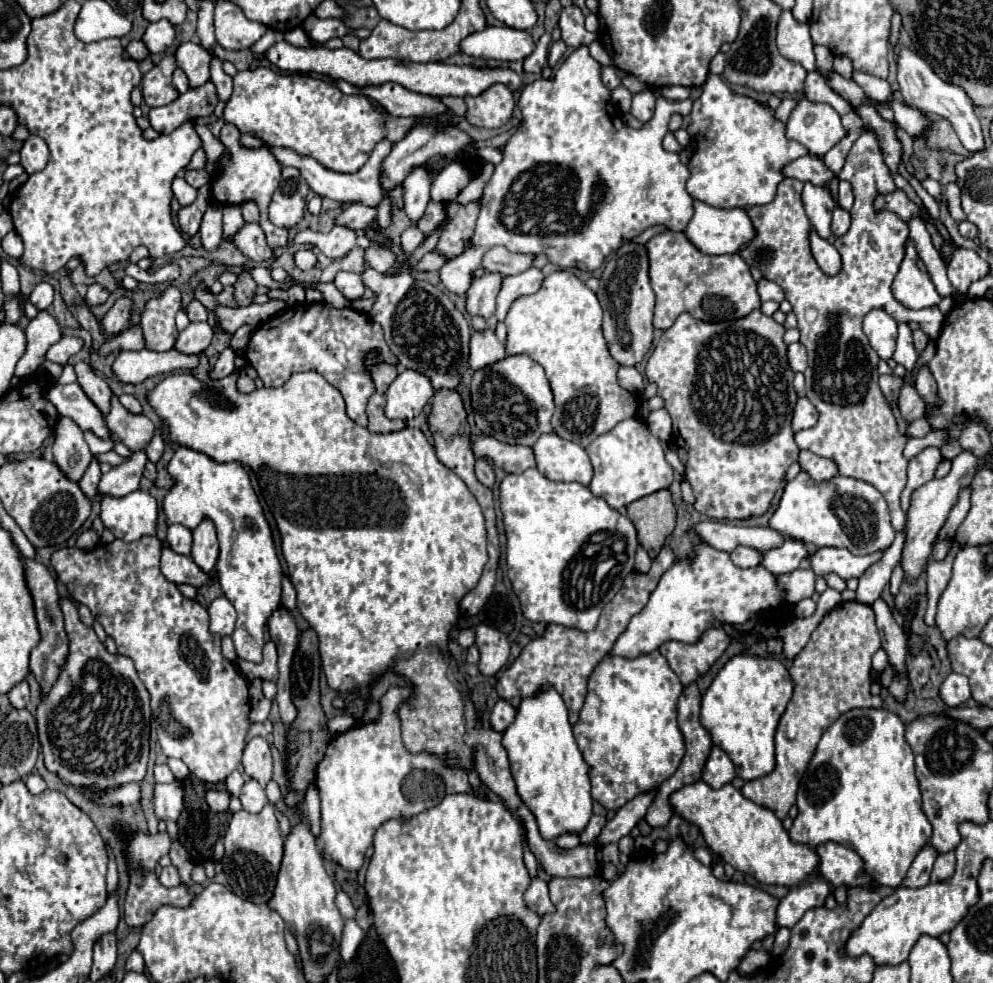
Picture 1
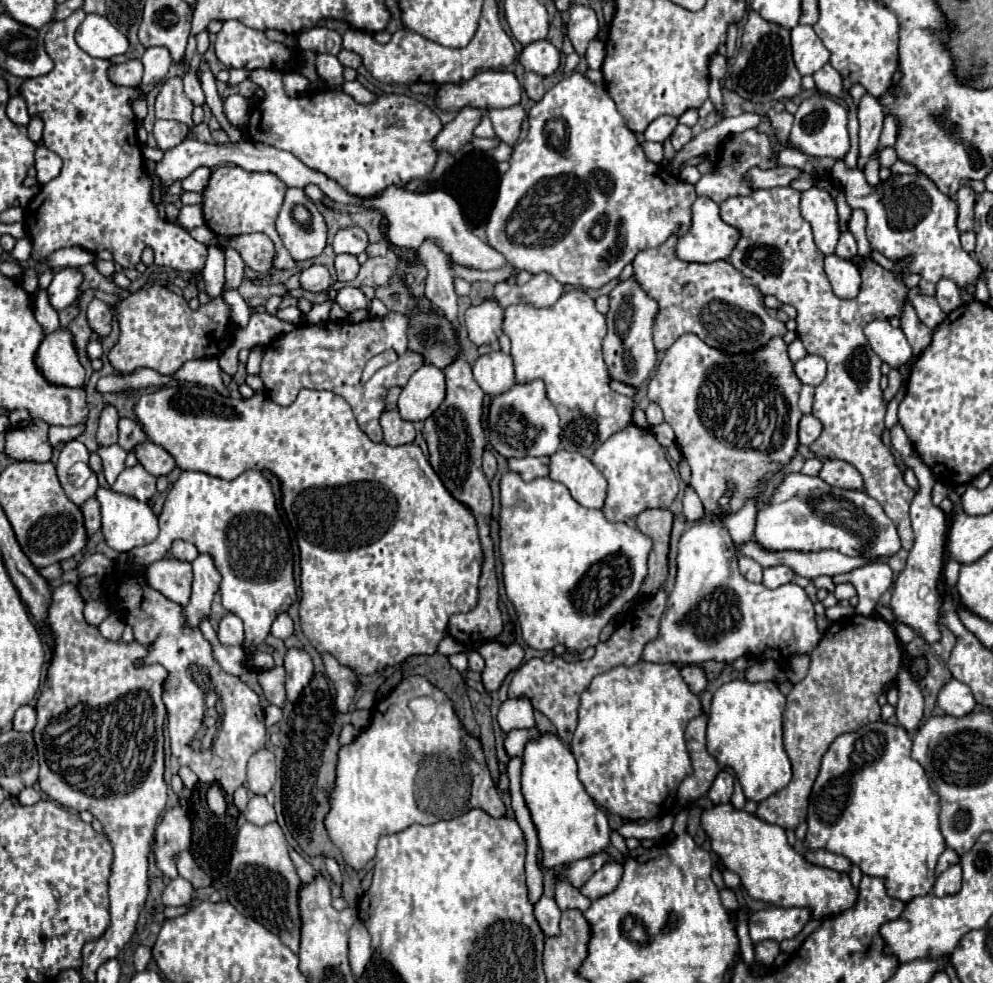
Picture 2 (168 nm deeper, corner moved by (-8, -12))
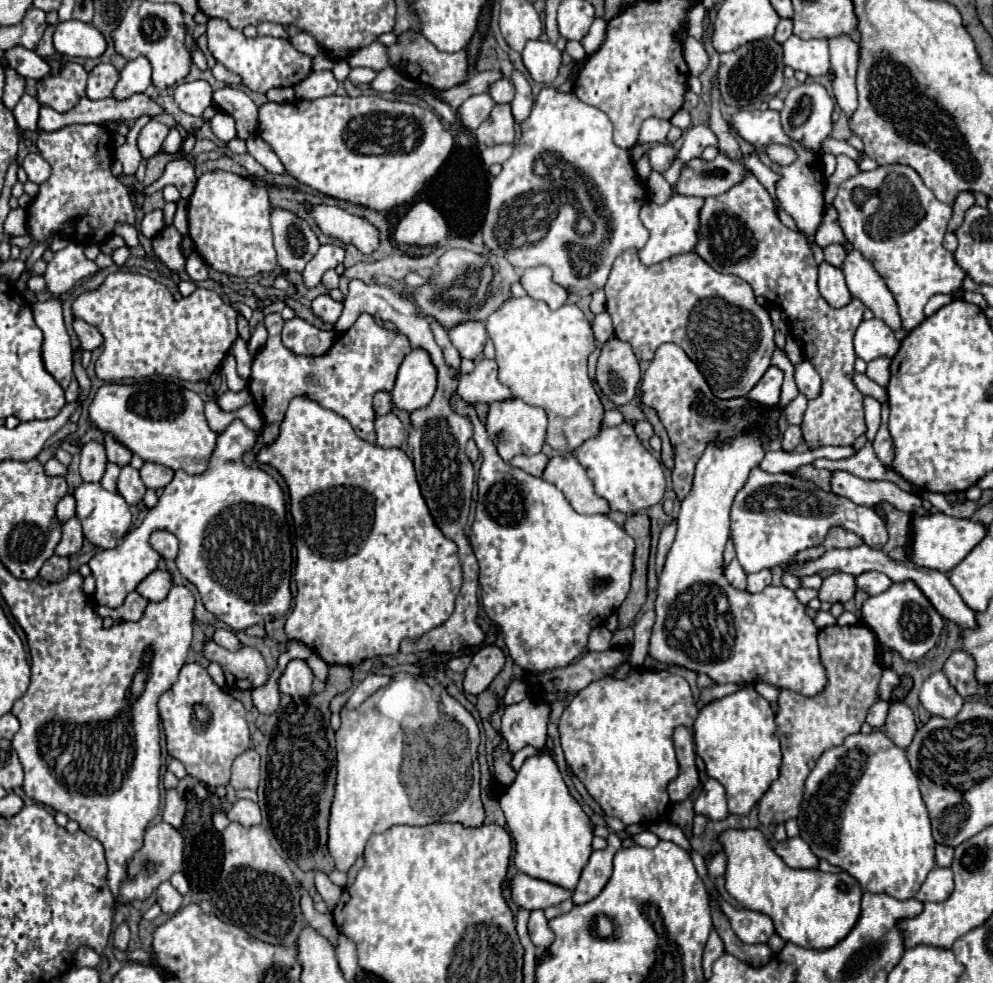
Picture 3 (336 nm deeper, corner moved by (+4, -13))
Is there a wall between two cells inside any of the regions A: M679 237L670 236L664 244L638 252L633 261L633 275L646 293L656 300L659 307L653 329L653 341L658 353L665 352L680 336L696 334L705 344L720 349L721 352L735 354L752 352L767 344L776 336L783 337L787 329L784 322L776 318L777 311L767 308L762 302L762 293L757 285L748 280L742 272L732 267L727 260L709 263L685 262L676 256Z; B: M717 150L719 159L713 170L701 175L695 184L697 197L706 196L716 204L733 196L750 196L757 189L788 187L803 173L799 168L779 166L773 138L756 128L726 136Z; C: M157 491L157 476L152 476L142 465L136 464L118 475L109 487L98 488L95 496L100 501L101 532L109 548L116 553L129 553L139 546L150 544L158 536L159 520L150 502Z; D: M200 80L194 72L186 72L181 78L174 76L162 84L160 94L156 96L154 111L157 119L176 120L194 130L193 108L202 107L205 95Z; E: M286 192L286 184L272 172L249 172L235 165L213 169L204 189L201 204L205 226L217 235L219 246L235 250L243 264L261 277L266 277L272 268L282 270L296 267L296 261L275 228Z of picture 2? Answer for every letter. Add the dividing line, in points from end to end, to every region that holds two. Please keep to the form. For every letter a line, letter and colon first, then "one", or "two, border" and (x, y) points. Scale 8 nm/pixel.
A: one
B: two, border (779, 167), (752, 167), (747, 172), (746, 177), (755, 189)
C: two, border (110, 486), (114, 491), (149, 503)
D: two, border (183, 78), (183, 92), (194, 107)
E: two, border (217, 235), (237, 235), (254, 231), (264, 233), (275, 247), (273, 267)

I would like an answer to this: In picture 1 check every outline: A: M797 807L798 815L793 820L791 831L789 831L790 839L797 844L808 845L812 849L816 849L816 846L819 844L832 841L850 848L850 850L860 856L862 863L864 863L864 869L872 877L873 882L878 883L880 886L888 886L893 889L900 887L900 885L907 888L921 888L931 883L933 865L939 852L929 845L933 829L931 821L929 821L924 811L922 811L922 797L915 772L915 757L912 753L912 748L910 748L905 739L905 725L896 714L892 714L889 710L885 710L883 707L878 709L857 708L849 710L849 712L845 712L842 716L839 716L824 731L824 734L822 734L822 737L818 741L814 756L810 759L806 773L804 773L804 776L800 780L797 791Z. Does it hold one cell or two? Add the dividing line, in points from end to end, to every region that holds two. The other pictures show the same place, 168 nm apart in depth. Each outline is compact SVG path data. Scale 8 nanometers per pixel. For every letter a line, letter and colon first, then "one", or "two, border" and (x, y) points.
A: two, border (928, 845), (911, 862), (902, 880), (903, 884)

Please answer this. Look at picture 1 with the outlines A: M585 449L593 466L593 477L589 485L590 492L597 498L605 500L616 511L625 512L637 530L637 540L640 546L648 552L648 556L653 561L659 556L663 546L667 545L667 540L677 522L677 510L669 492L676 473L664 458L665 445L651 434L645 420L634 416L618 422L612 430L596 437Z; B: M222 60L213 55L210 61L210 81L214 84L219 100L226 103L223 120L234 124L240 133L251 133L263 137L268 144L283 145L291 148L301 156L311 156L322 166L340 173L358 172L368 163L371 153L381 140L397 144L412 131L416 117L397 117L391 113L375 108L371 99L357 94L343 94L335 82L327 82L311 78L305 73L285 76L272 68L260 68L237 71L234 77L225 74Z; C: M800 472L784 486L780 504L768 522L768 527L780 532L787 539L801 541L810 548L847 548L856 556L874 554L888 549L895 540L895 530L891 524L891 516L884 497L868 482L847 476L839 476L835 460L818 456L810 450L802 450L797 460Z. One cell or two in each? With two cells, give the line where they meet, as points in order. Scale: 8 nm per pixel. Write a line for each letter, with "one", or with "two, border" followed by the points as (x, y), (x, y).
A: two, border (668, 489), (659, 489), (639, 497), (631, 501), (624, 510)
B: two, border (233, 77), (232, 92), (225, 102)
C: two, border (801, 469), (817, 480), (829, 479), (836, 474), (838, 475)

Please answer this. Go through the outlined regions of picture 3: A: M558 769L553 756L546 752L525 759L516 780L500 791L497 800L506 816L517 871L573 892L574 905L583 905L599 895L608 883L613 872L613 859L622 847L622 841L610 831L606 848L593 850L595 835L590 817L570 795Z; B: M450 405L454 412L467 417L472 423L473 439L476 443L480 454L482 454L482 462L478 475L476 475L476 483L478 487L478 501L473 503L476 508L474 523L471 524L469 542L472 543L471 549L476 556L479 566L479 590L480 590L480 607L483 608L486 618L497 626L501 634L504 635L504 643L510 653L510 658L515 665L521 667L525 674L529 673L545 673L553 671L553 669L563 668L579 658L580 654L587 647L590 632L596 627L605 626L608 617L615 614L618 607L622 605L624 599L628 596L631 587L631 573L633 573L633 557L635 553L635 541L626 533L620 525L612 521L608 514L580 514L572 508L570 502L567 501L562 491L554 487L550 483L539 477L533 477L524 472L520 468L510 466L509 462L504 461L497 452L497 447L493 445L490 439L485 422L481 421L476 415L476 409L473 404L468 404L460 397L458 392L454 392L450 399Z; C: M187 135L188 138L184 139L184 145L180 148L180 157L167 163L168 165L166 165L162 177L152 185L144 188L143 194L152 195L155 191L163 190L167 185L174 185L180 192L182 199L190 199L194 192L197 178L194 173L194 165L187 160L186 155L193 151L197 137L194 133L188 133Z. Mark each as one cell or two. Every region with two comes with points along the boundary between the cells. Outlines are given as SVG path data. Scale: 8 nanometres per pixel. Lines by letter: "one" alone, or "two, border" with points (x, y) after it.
A: two, border (593, 850), (587, 862), (581, 868), (573, 892)
B: one
C: one

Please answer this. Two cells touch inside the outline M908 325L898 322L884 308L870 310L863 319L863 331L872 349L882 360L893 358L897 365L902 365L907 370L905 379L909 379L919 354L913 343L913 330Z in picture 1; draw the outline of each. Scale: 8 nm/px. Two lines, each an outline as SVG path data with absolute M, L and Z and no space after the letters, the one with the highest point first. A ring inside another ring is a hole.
M884 308L872 309L863 319L863 331L870 345L882 360L894 355L898 337L898 318L890 316Z
M899 322L897 346L892 358L897 365L902 365L907 370L905 379L909 379L912 369L915 368L916 360L918 360L919 352L915 350L912 332L908 323Z

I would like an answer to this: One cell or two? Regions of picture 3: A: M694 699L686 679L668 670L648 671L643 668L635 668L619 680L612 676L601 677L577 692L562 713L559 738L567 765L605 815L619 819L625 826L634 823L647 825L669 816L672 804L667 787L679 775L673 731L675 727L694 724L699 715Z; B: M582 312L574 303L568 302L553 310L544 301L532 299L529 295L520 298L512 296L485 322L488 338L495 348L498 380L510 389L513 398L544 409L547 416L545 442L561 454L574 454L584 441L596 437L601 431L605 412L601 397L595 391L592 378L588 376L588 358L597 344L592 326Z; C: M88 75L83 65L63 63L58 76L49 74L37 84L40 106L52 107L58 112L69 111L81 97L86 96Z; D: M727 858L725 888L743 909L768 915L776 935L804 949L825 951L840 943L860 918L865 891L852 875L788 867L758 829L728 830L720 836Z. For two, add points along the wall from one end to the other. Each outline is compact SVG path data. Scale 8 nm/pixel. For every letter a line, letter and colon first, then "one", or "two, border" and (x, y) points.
A: one
B: one
C: one
D: one

